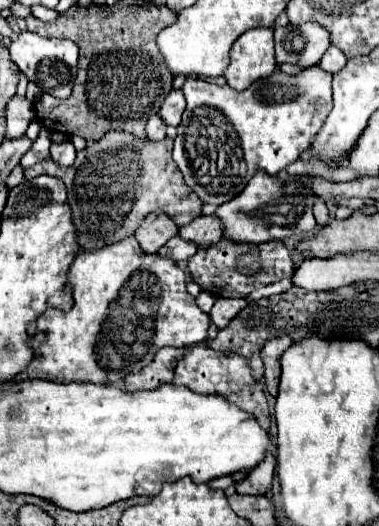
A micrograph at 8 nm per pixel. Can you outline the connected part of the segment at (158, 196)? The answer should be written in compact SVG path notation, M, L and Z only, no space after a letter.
M110 130L92 146L80 150L70 168L56 166L52 158L46 158L24 170L26 180L36 178L38 174L50 174L64 180L82 250L96 250L132 236L146 214L158 208L178 226L184 226L202 214L202 200L184 182L172 160L172 138L152 142L148 138L140 140L130 132Z

